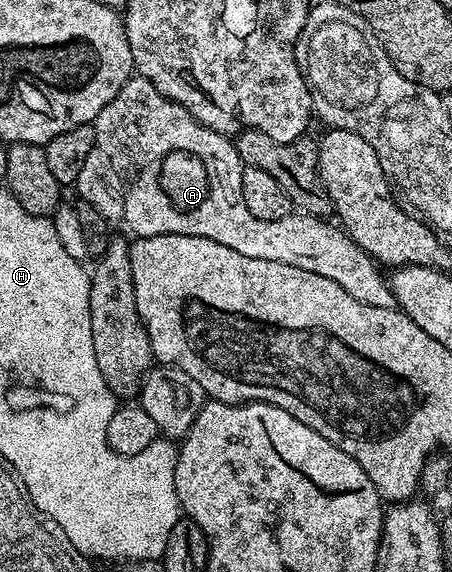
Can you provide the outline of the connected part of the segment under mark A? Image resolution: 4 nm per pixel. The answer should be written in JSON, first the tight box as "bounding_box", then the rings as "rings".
{"bounding_box":[92,74,394,307],"rings":[[[136,74],[130,76],[129,81],[119,90],[119,94],[115,94],[115,98],[111,98],[111,102],[107,102],[107,106],[103,106],[103,110],[97,115],[97,119],[93,121],[92,125],[97,135],[97,148],[116,172],[118,178],[121,179],[121,186],[125,190],[125,219],[123,224],[124,227],[127,226],[134,232],[132,234],[134,237],[187,234],[199,238],[211,238],[211,242],[219,242],[219,246],[231,246],[231,250],[239,250],[239,254],[247,254],[247,258],[267,258],[267,262],[287,262],[287,266],[299,266],[299,270],[311,270],[311,274],[323,274],[323,278],[331,278],[331,282],[339,282],[339,286],[343,286],[343,290],[347,290],[347,294],[351,294],[351,298],[355,298],[359,302],[367,302],[367,306],[394,307],[393,291],[389,288],[386,273],[381,273],[384,271],[373,257],[368,256],[352,240],[349,233],[338,227],[336,223],[333,223],[334,225],[328,224],[330,222],[328,219],[308,214],[290,214],[278,220],[255,218],[255,214],[251,214],[251,210],[247,210],[247,202],[243,202],[243,178],[241,177],[243,165],[237,153],[236,143],[230,137],[220,136],[215,130],[203,126],[183,106],[179,106],[163,94],[159,94],[159,90],[155,90],[155,86],[151,86],[151,82],[147,82],[147,78]]]}

